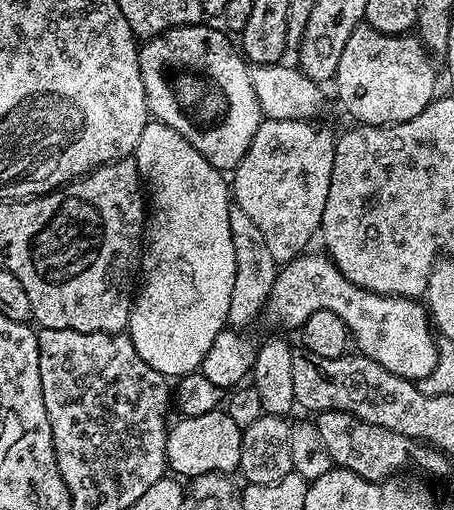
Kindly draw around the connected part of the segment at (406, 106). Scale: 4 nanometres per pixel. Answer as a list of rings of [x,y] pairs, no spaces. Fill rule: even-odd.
[[[362,23],[355,31],[351,31],[351,39],[347,39],[347,47],[343,47],[343,56],[339,59],[335,78],[337,97],[341,100],[342,107],[354,117],[354,122],[362,125],[398,125],[410,121],[435,100],[435,94],[438,92],[437,69],[432,60],[434,61],[434,58],[420,37],[380,33],[368,23]]]

